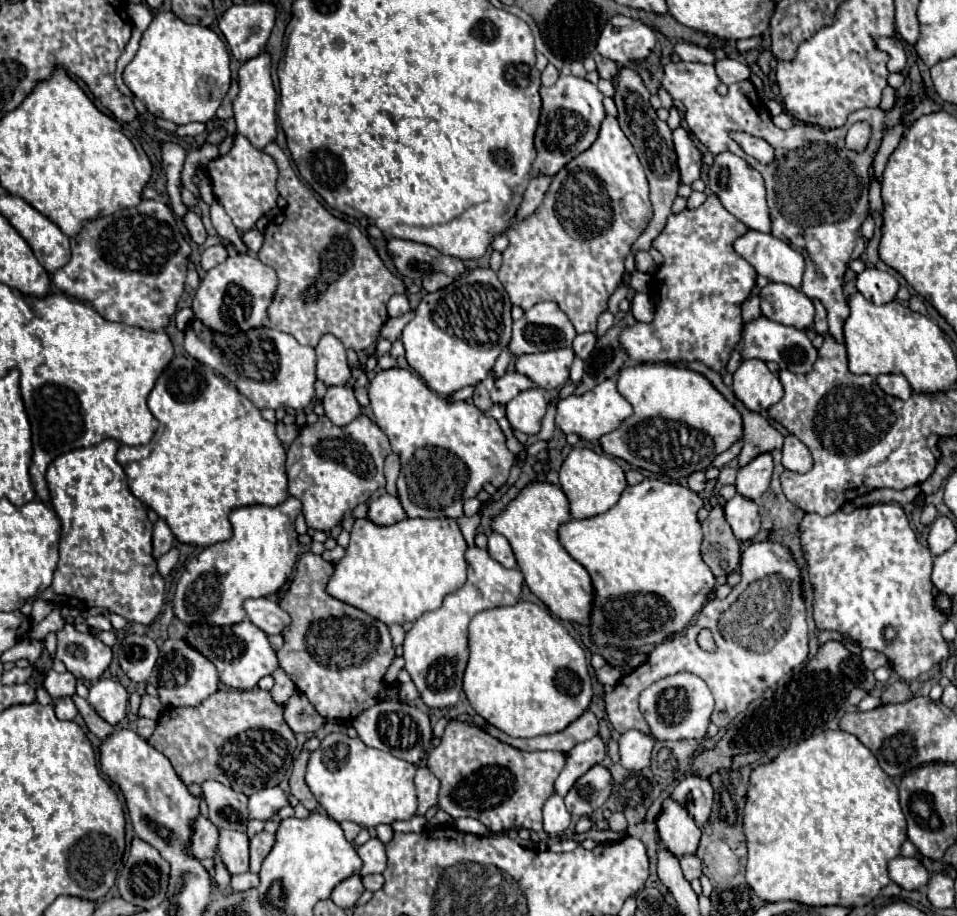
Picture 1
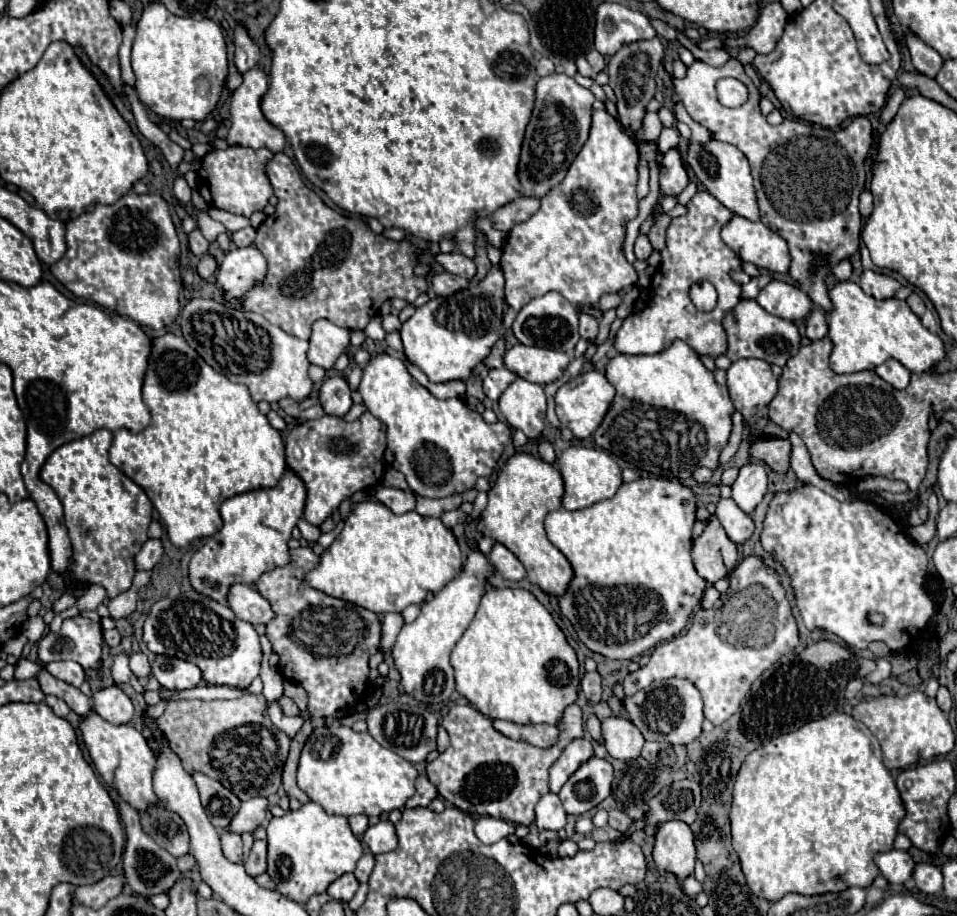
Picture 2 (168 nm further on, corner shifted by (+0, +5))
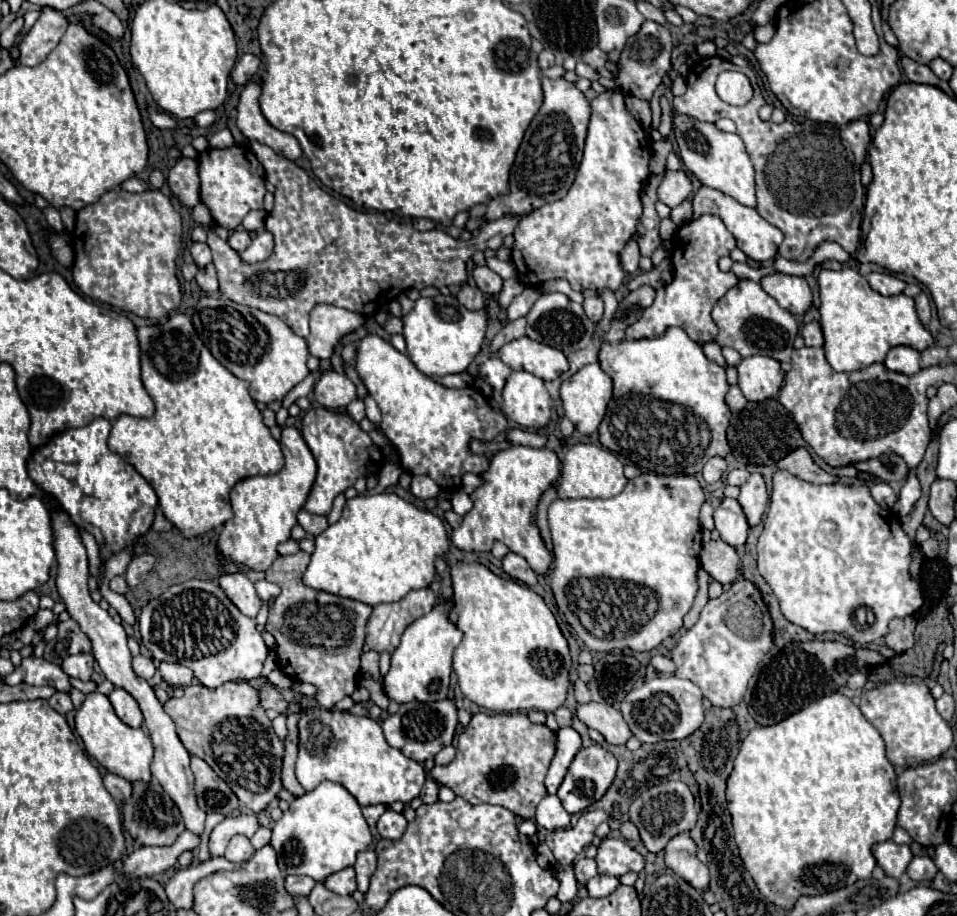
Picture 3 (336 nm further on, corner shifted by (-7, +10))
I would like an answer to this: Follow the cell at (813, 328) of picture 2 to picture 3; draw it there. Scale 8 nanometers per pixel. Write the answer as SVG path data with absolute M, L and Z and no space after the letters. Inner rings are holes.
M808 322L802 330L802 336L804 336L806 346L822 346L824 344L824 334L822 334L820 322Z

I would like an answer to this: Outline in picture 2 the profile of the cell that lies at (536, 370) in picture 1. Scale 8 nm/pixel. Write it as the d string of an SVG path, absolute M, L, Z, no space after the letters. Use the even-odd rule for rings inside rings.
M513 345L503 355L505 367L521 379L531 383L547 385L559 377L563 377L569 357L559 351L543 349L543 347L527 347L527 345Z

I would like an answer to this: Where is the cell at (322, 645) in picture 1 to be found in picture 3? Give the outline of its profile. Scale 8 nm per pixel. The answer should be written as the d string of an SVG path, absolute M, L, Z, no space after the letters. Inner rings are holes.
M300 550L292 556L278 556L266 570L266 580L280 586L280 596L270 608L266 630L276 638L278 666L282 672L296 682L316 686L318 706L332 710L336 702L340 702L344 696L352 696L352 692L358 688L366 620L370 618L372 606L304 586L302 574L308 562L310 554Z

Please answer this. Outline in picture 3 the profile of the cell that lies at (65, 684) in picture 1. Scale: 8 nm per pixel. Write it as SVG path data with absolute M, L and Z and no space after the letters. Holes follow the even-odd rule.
M76 654L76 656L68 656L62 662L62 670L70 676L70 678L78 678L82 682L88 682L94 674L94 656L92 654Z

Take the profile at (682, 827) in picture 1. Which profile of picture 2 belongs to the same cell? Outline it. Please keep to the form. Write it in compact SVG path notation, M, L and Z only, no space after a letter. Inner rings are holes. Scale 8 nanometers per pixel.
M669 821L659 827L655 835L653 861L659 869L673 873L681 881L693 875L695 843L693 831L683 821Z

